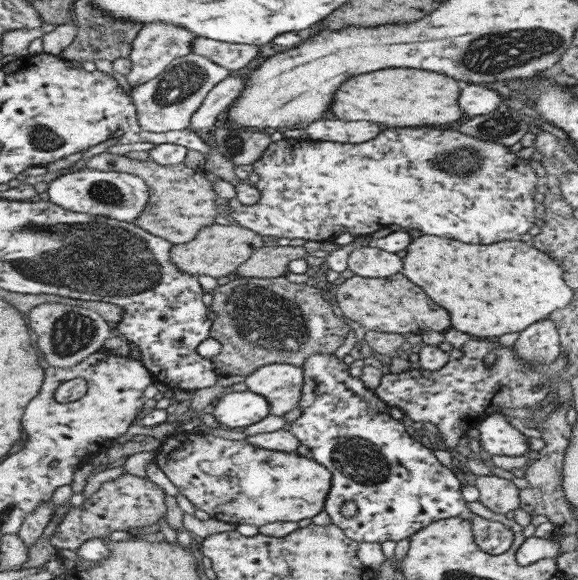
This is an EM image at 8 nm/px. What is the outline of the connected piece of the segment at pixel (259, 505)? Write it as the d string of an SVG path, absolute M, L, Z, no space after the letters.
M180 432L170 435L161 443L157 454L158 468L173 481L182 496L198 510L226 523L248 523L261 528L276 521L302 521L325 511L326 501L333 488L333 473L314 457L297 452L279 452L256 446L244 440L230 440L216 435Z

